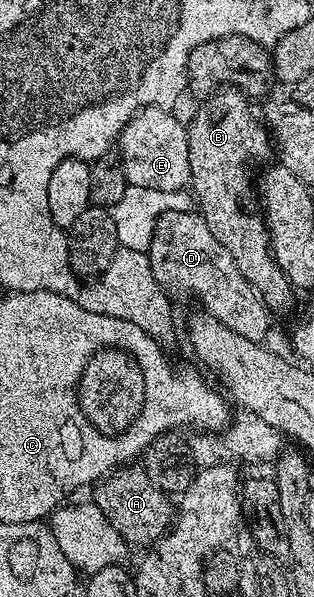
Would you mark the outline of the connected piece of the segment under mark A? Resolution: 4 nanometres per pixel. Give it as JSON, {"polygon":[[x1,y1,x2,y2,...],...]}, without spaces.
{"polygon":[[123,464,111,471,106,478,94,483,93,500,103,515,117,528,128,547,150,548,170,531,173,525,173,502,164,490,157,488,153,480,139,464]]}

